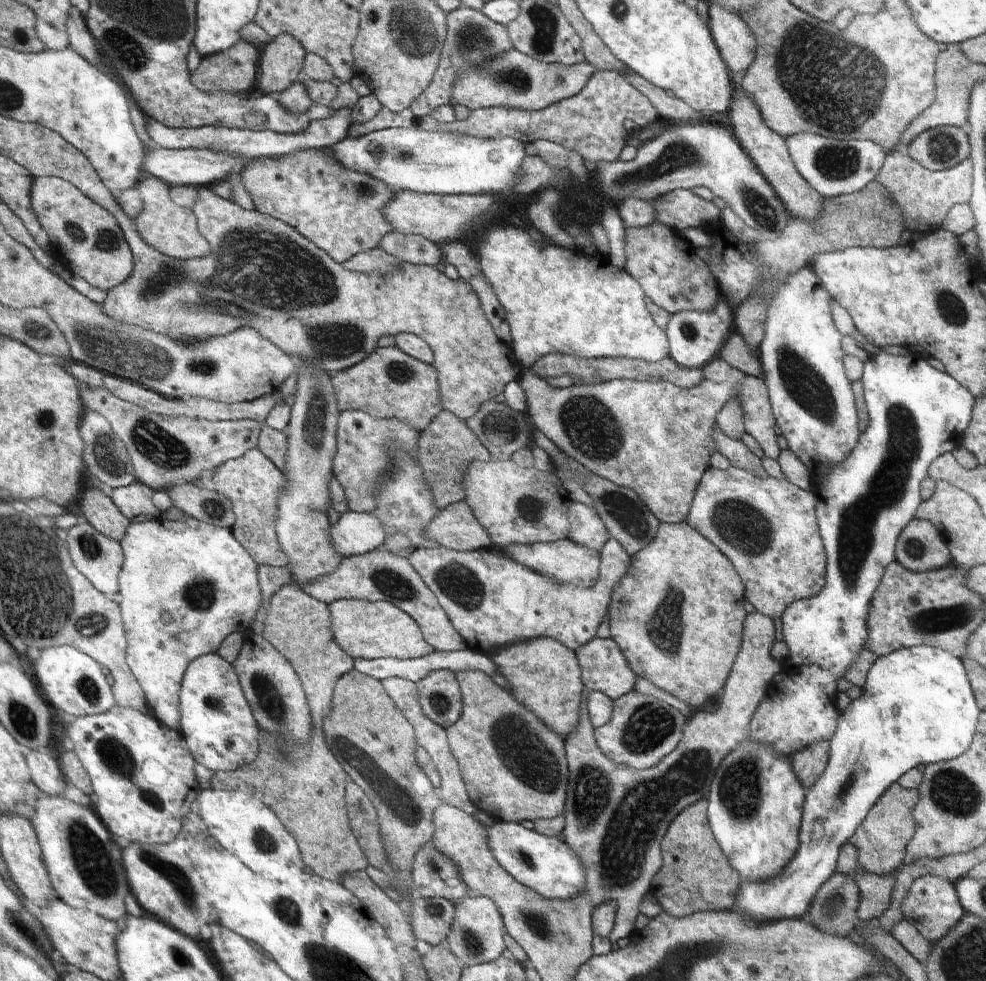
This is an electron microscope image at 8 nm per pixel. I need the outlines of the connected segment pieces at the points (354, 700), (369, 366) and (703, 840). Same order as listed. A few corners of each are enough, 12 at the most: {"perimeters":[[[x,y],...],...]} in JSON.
{"perimeters":[[[338,679],[323,733],[399,881],[432,842],[434,761],[381,681]],[[376,347],[330,376],[340,412],[421,433],[443,410],[434,366]],[[707,797],[661,842],[650,892],[664,913],[729,911],[742,878],[712,834]]]}

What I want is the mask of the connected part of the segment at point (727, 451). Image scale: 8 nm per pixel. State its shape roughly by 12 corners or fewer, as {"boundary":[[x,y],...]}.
{"boundary":[[718,426],[713,437],[717,452],[732,466],[762,478],[768,476],[761,460],[741,440]]}

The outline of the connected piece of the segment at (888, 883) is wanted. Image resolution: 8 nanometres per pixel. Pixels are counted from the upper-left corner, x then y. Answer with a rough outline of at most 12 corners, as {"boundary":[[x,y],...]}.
{"boundary":[[897,872],[853,874],[860,921],[888,910]]}

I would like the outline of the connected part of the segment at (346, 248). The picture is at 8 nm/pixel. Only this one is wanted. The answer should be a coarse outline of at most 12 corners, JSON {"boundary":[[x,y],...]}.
{"boundary":[[321,149],[239,175],[337,263],[378,249],[395,190]]}

